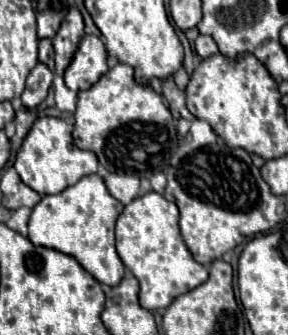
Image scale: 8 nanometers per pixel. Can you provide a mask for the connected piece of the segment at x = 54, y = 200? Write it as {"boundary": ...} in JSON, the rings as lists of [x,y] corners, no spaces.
{"boundary":[[[89,174],[63,192],[41,198],[31,212],[29,240],[35,246],[53,248],[61,254],[73,256],[101,284],[117,286],[125,276],[125,266],[115,250],[115,222],[121,210],[123,204],[109,194],[103,178]]]}

